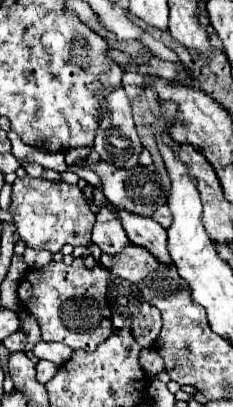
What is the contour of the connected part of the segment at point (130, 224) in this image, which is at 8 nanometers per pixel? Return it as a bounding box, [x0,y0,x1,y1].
[110,206,172,264]

